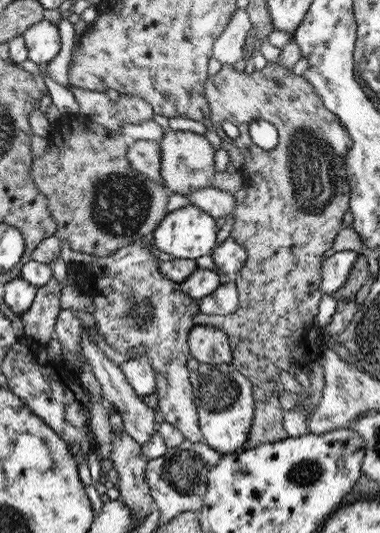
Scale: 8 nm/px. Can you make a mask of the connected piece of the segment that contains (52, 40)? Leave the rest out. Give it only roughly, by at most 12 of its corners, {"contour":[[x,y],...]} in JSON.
{"contour":[[45,19],[22,37],[28,60],[49,63],[59,50],[58,28]]}

